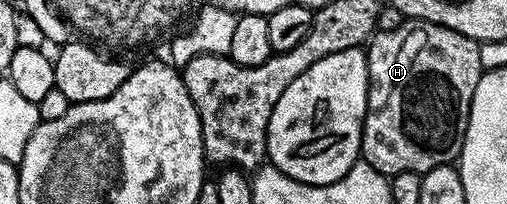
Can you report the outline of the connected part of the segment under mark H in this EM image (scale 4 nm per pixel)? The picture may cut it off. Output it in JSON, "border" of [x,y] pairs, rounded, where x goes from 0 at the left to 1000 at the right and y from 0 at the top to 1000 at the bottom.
{"border":[[[817,93],[797,108],[785,142],[744,152],[722,216],[722,265],[726,275],[726,510],[722,515],[722,574],[710,696],[710,755],[716,794],[738,809],[738,828],[746,828],[746,848],[767,868],[803,838],[834,848],[858,819],[897,804],[907,775],[907,735],[919,672],[919,632],[927,593],[927,515],[935,495],[935,436],[943,436],[943,397],[957,343],[947,294],[947,216],[927,181],[911,181],[911,162],[895,162],[895,142],[880,142],[872,123],[856,123],[848,103]]]}

